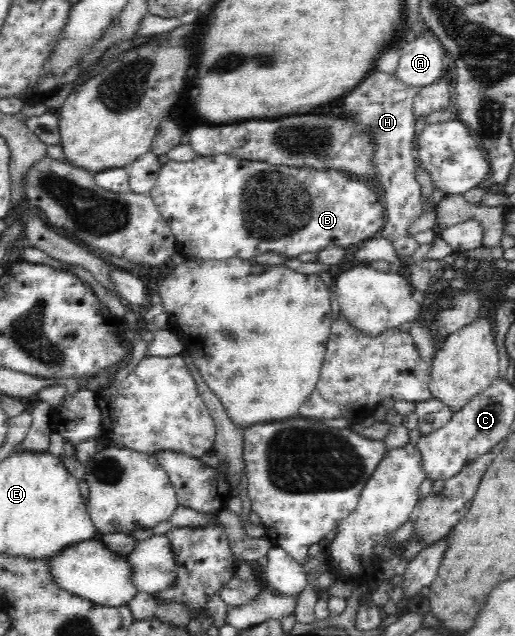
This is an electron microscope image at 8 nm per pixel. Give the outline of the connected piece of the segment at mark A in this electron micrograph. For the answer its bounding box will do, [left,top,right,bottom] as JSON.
[395,33,445,87]

